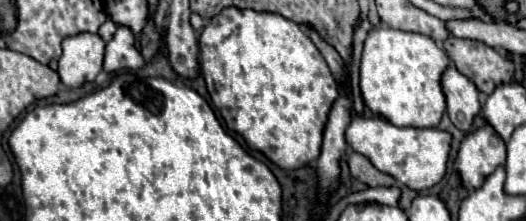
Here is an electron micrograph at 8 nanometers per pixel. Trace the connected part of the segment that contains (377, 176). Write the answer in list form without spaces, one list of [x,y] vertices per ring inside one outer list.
[[[349,150],[347,154],[347,162],[351,168],[351,176],[361,180],[367,186],[393,186],[395,178],[391,178],[389,174],[383,174],[381,170],[375,170],[375,166],[361,154]]]

